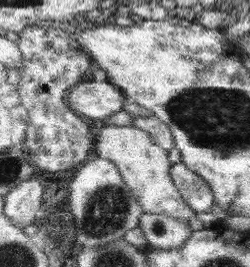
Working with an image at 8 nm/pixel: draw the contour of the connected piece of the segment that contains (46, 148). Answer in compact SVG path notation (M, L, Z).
M54 24L50 28L27 27L19 34L17 45L23 54L19 94L23 106L29 111L24 147L31 162L39 171L47 172L79 167L80 162L88 158L88 152L94 150L94 136L88 123L70 108L66 90L86 79L92 66L91 56L63 24Z

